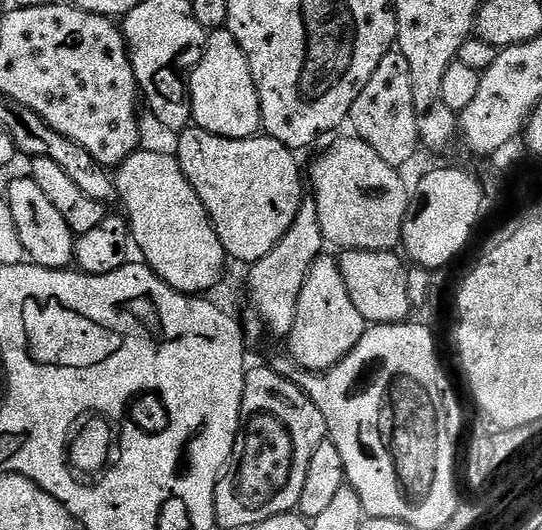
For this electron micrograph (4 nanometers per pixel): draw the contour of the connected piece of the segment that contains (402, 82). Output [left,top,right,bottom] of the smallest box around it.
[348,51,420,170]

